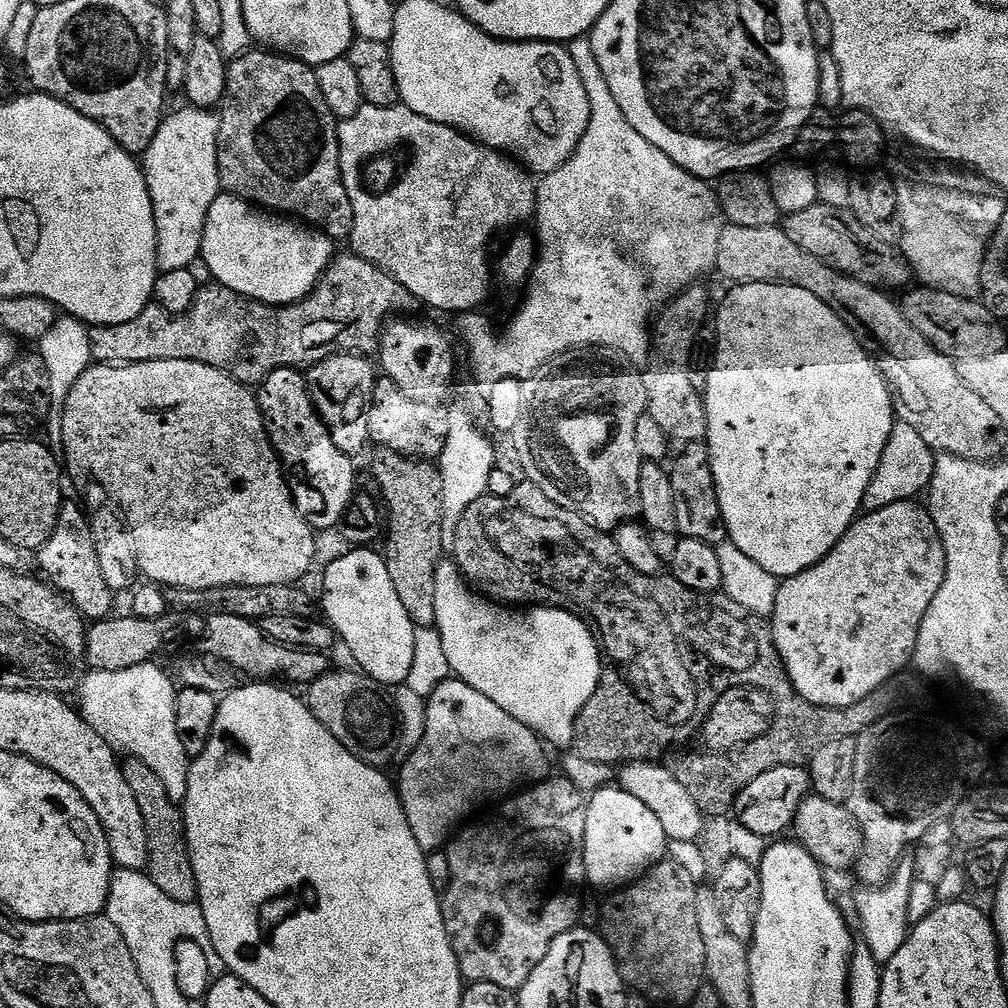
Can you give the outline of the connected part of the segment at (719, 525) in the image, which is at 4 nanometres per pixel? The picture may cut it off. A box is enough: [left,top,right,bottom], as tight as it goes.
[670,442,728,546]

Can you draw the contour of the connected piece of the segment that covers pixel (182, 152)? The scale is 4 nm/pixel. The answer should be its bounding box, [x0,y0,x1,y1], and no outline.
[142,106,221,272]

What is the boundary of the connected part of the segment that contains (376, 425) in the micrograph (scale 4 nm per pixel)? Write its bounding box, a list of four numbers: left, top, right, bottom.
[369,379,453,461]

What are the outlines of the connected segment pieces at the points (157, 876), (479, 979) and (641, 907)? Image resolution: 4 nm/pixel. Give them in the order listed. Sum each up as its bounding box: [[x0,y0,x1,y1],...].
[[123,758,197,903],[440,778,588,994],[602,858,706,1006]]

